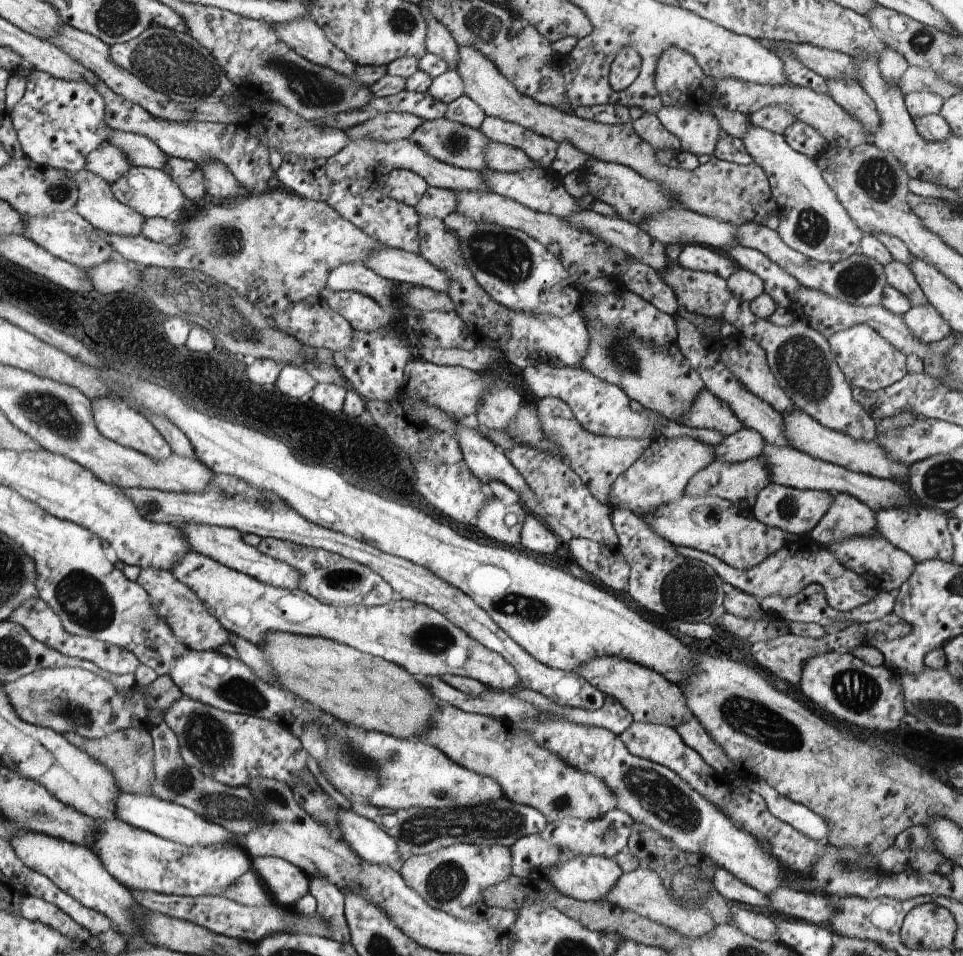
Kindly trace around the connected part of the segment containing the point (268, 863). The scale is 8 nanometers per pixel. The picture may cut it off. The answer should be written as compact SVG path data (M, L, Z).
M274 856L252 859L252 869L262 877L275 903L283 908L294 909L296 902L311 890L307 873L295 864Z

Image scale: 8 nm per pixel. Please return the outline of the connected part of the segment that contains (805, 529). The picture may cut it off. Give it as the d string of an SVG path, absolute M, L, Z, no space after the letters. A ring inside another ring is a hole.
M770 482L758 493L751 512L758 522L763 522L770 528L778 528L785 533L804 536L811 533L824 514L828 512L833 495L833 492L824 490L800 490Z

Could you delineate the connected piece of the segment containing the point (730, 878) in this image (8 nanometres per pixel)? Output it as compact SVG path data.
M718 868L712 882L714 888L727 901L735 901L737 904L750 904L754 908L768 909L768 895L758 892L751 885L744 884L735 873L728 872L728 869Z

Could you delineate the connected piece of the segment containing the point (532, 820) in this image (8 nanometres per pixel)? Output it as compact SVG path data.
M502 797L473 807L422 808L414 806L398 809L396 824L388 828L388 836L396 840L402 864L411 856L438 852L441 848L460 843L484 844L485 846L496 844L510 849L519 838L540 834L548 823L547 818L535 808L516 804Z

